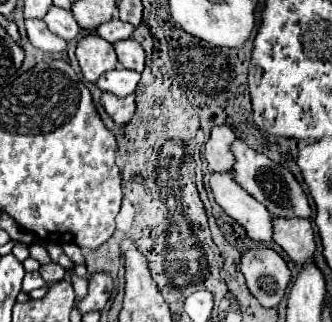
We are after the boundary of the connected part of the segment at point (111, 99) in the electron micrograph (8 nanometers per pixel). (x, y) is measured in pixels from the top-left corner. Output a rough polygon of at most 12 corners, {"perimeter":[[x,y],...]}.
{"perimeter":[[103,93],[105,111],[119,125],[135,113],[135,95],[121,99]]}

